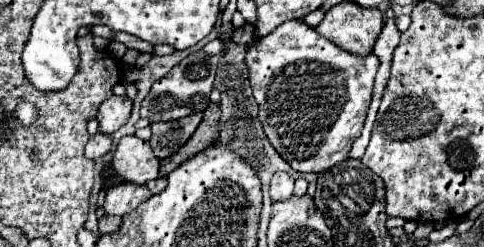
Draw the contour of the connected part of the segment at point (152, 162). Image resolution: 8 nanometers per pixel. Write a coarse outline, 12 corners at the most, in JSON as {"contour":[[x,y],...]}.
{"contour":[[124,136],[112,156],[122,180],[142,186],[158,178],[148,142]]}

